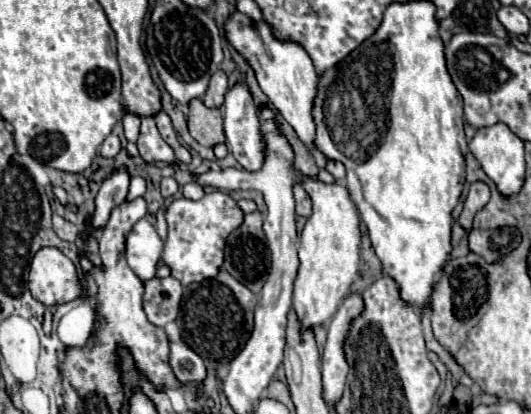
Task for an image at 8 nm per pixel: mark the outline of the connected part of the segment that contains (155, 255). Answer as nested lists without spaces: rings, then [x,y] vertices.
[[[140,219],[126,237],[126,259],[130,269],[148,281],[156,275],[156,263],[162,255],[162,239],[148,219]]]

